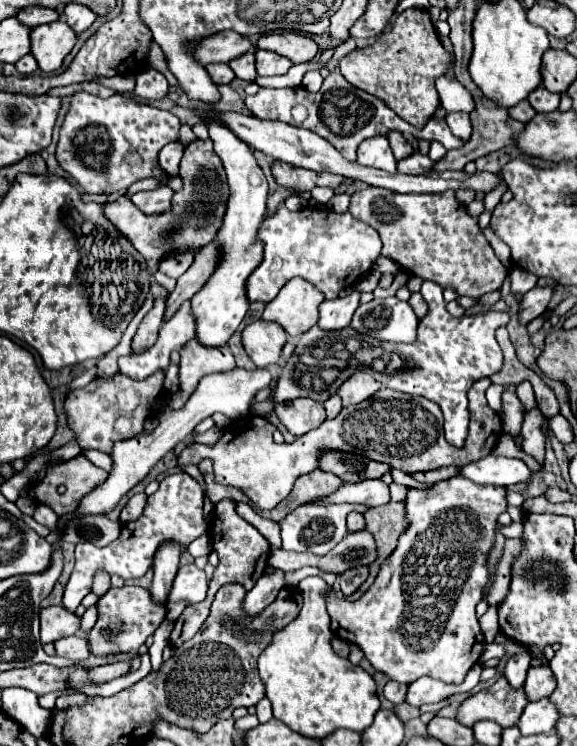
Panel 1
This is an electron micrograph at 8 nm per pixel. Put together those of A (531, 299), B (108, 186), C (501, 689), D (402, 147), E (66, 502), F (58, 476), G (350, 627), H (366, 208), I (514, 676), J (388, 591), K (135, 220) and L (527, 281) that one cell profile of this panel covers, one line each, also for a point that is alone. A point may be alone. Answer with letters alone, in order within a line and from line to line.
A
B
C
D
E F
G J
H
I
K
L

